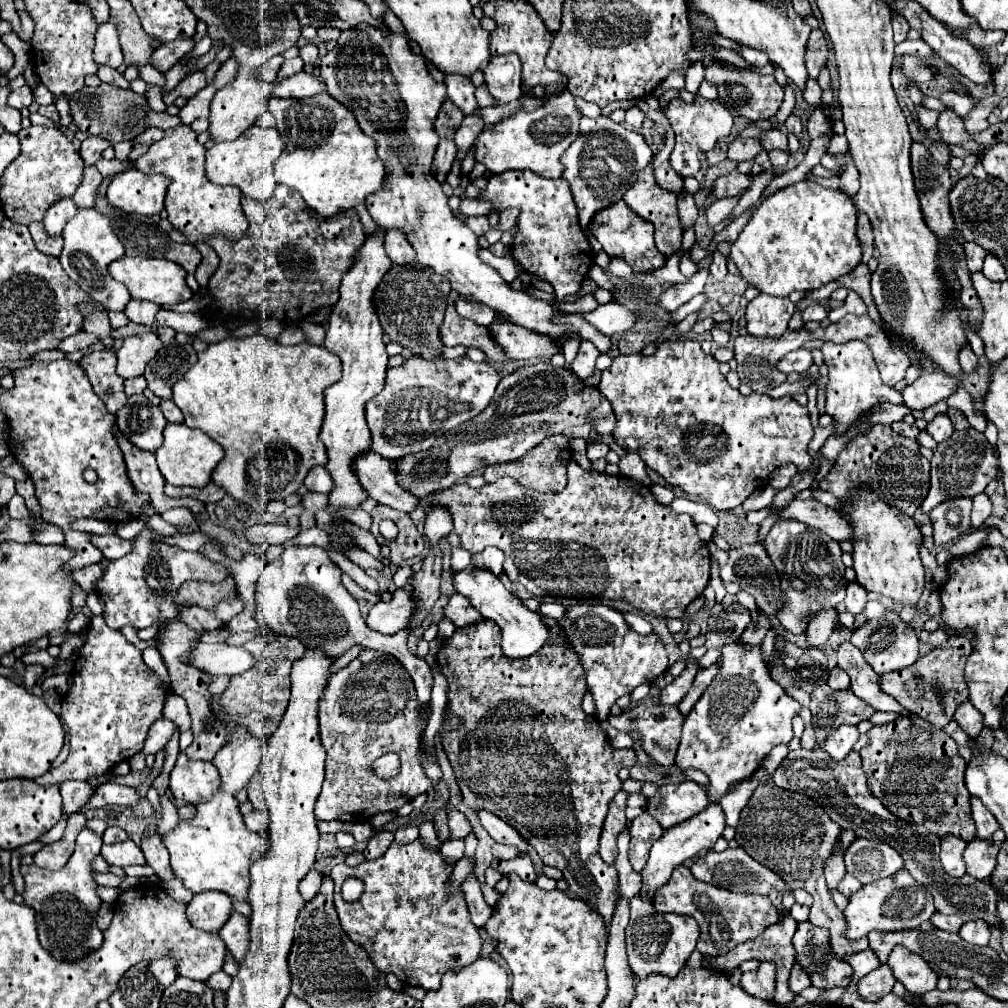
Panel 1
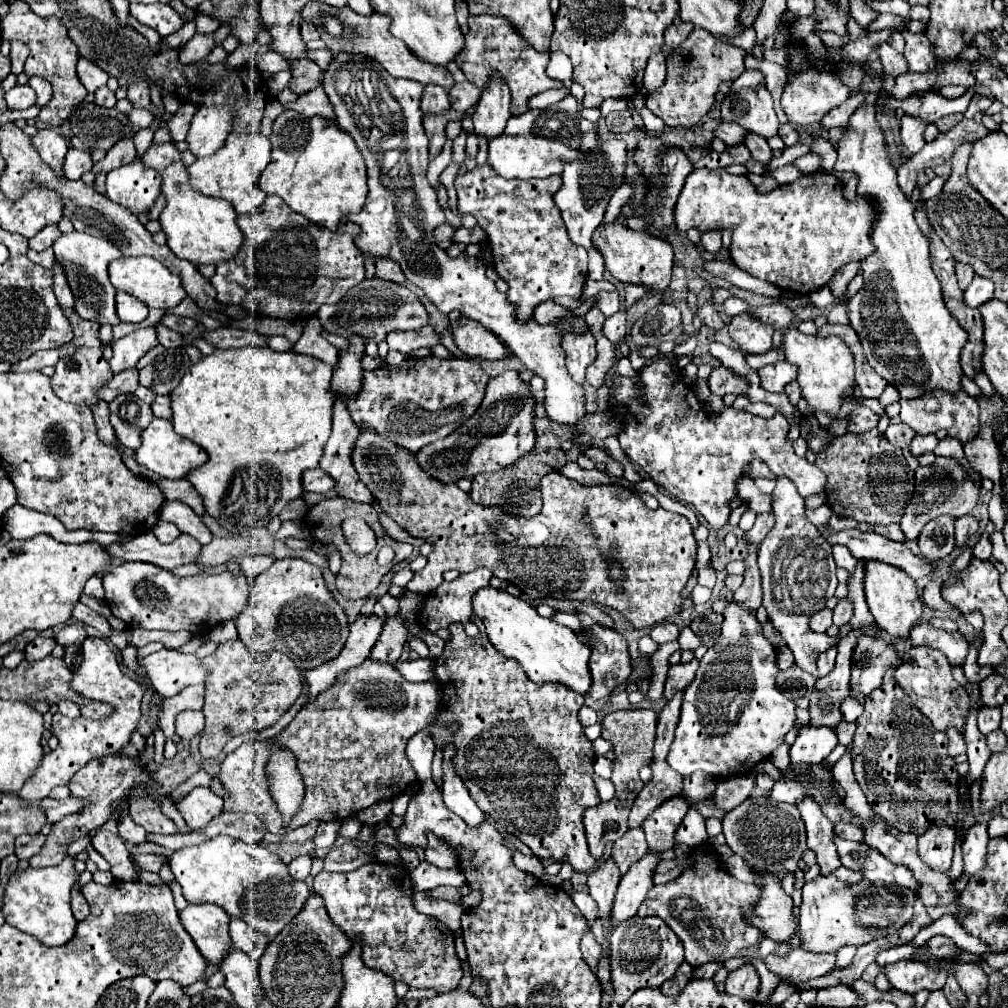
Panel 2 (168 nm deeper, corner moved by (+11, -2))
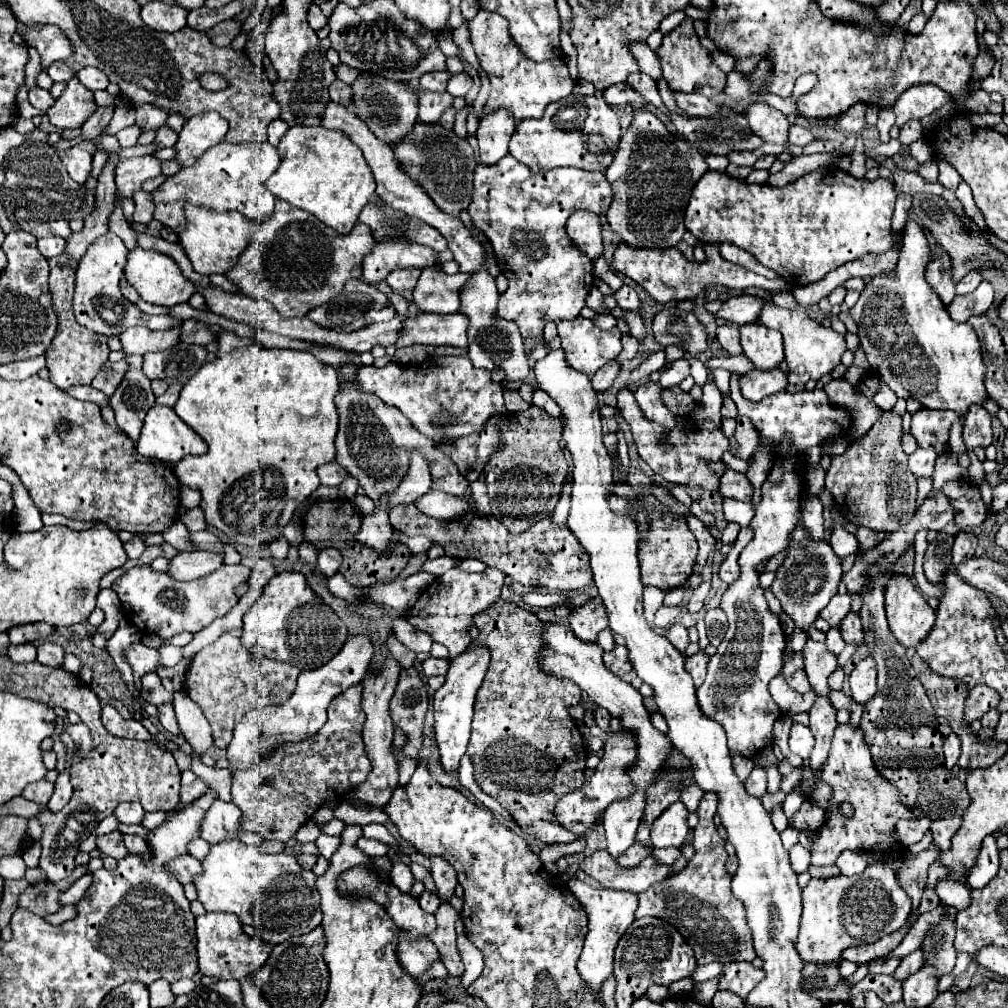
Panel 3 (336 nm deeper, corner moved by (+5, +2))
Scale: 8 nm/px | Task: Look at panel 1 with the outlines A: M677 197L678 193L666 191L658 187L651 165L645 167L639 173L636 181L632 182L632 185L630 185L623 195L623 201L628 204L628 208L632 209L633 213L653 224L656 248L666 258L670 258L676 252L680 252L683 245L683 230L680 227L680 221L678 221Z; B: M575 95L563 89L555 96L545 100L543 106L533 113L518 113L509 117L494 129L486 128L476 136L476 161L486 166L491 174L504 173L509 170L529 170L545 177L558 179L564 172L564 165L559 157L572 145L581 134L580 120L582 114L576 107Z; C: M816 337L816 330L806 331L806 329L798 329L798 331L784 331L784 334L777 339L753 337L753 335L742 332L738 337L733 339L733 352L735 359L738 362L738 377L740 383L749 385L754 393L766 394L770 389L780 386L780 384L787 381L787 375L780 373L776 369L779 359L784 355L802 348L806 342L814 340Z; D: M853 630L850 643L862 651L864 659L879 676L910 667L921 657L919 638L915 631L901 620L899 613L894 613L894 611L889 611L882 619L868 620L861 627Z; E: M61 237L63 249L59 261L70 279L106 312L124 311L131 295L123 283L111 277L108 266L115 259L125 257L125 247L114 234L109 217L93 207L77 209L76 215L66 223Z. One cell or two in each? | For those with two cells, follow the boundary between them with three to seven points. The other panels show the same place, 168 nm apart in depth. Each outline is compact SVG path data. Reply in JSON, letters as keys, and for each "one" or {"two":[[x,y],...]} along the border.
{"A":"one","B":"one","C":"one","D":"one","E":"one"}

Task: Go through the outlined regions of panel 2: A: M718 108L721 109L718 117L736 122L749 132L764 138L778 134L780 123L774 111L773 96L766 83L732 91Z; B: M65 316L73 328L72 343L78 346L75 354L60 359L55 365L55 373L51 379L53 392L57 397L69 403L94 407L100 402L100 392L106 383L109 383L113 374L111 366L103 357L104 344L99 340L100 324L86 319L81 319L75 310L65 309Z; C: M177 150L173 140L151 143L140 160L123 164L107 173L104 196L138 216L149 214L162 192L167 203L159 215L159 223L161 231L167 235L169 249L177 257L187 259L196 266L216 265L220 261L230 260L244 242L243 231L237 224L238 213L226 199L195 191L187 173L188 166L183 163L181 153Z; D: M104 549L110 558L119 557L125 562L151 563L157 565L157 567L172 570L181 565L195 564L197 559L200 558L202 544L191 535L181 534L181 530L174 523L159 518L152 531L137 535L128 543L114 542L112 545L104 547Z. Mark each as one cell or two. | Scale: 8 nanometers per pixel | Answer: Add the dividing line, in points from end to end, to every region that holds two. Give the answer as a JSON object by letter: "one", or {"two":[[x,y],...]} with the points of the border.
{"A":"one","B":"one","C":{"two":[[139,160],[160,175],[162,191]]},"D":{"two":[[151,531],[159,540],[166,543],[182,534]]}}

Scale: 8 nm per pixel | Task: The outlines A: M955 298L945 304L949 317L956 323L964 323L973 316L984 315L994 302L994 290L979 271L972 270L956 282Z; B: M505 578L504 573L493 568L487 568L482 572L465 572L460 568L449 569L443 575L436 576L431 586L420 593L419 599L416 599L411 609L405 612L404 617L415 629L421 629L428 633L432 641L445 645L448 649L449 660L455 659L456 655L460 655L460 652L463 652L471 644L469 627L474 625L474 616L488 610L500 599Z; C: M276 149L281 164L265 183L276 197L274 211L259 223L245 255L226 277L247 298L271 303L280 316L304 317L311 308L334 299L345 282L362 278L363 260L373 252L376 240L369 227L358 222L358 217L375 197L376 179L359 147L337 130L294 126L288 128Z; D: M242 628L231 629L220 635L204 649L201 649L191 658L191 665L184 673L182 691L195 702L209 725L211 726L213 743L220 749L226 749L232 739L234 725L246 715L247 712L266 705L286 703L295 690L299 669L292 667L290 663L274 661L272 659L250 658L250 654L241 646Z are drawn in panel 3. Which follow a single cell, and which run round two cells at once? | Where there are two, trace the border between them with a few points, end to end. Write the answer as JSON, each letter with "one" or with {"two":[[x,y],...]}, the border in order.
{"A":{"two":[[984,280],[970,293],[956,295]]},"B":"one","C":{"two":[[276,200],[284,200],[307,210],[341,234],[348,233],[358,222]]},"D":"one"}

